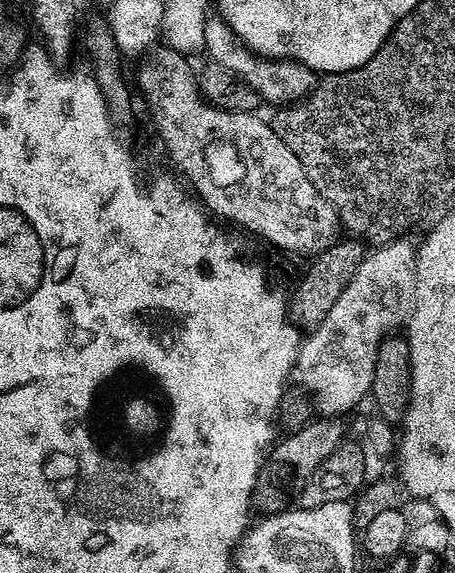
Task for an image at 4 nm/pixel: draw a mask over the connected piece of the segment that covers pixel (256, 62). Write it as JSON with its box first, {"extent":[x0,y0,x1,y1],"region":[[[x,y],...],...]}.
{"extent":[205,16,319,108],"region":[[[210,16],[206,22],[205,57],[216,64],[224,64],[224,68],[236,72],[236,76],[252,84],[263,103],[271,102],[271,107],[281,108],[310,97],[319,79],[315,70],[290,58],[266,58],[263,54],[255,54],[244,44],[244,40],[240,40],[240,36],[236,36],[236,32],[232,32],[232,28],[228,28],[228,24],[222,18]]]}

